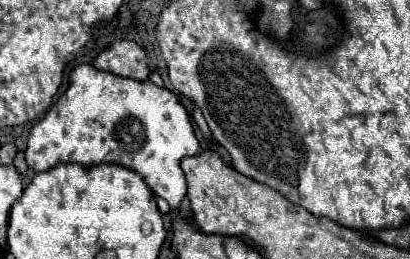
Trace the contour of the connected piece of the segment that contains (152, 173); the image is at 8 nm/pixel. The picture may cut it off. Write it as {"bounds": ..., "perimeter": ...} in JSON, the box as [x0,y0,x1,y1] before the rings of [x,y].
{"bounds":[25,63,201,209],"perimeter":[[[81,63],[71,71],[67,91],[47,111],[47,115],[31,129],[25,149],[25,159],[27,165],[37,173],[49,171],[61,163],[79,163],[83,167],[115,163],[139,173],[145,185],[153,191],[153,195],[163,197],[171,205],[171,209],[177,209],[187,193],[185,175],[179,167],[179,161],[187,155],[197,155],[197,151],[201,151],[201,145],[195,139],[189,115],[179,103],[175,93],[167,91],[165,87],[157,87],[151,81],[137,83],[135,79],[117,77],[113,73],[95,69],[93,65]]]}

